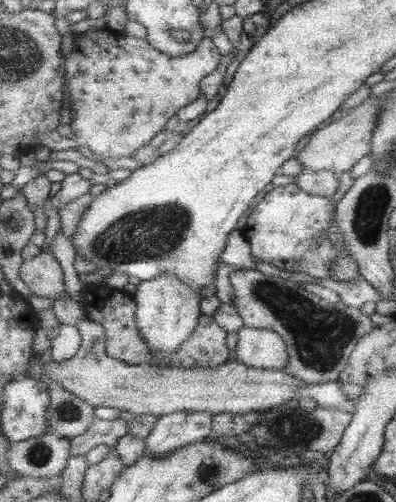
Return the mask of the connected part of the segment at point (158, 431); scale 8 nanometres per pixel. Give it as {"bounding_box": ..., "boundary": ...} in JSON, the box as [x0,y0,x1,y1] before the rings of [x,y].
{"bounding_box":[145,410,214,456],"boundary":[[[183,410],[162,415],[154,420],[154,427],[145,439],[151,456],[169,456],[182,447],[193,445],[212,436],[214,433],[214,414]]]}

